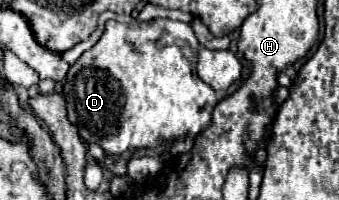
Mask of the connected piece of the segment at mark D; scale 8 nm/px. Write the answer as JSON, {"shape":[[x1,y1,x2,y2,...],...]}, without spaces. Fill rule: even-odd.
{"shape":[[168,18,150,22,116,22,108,20,102,38,86,50,70,68,64,80,68,118,78,126,82,140,100,144,108,154,124,154,140,148,160,146,162,140,176,140,200,134,212,122,212,110,218,94,196,74,200,44,190,24]]}

